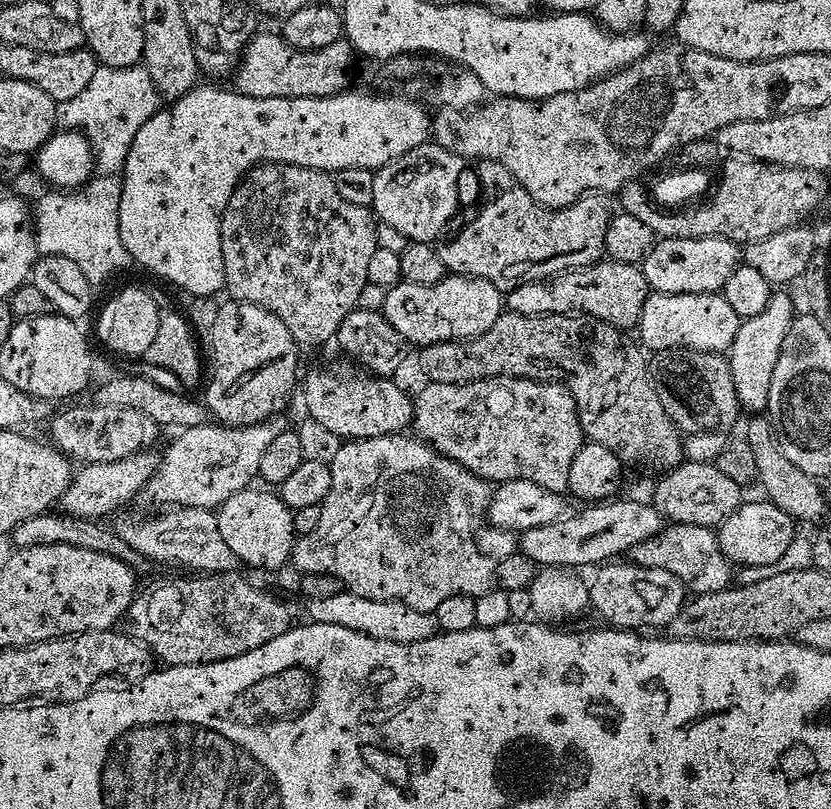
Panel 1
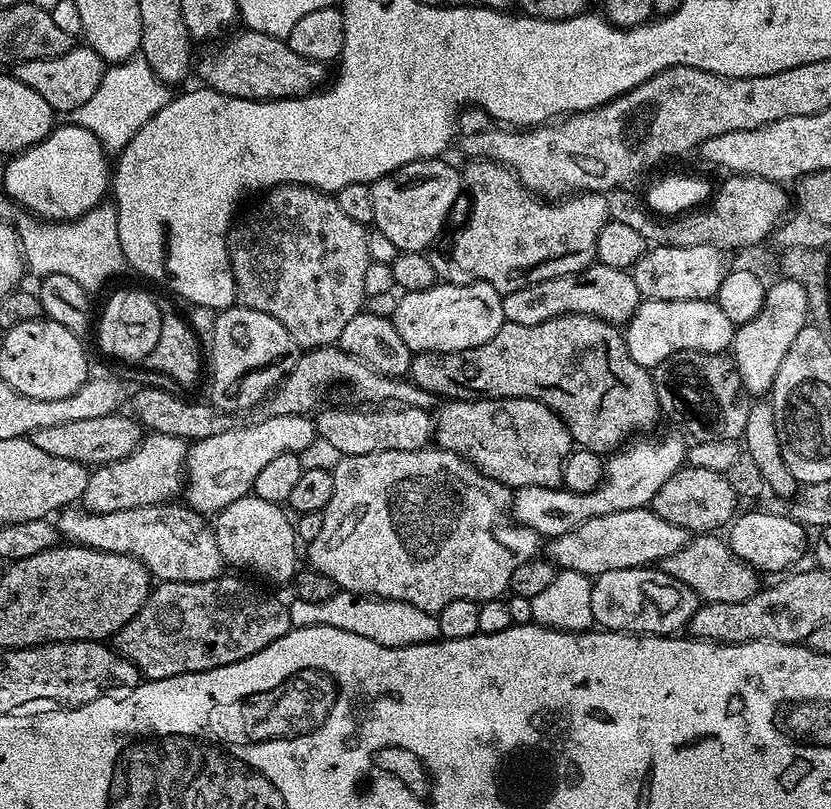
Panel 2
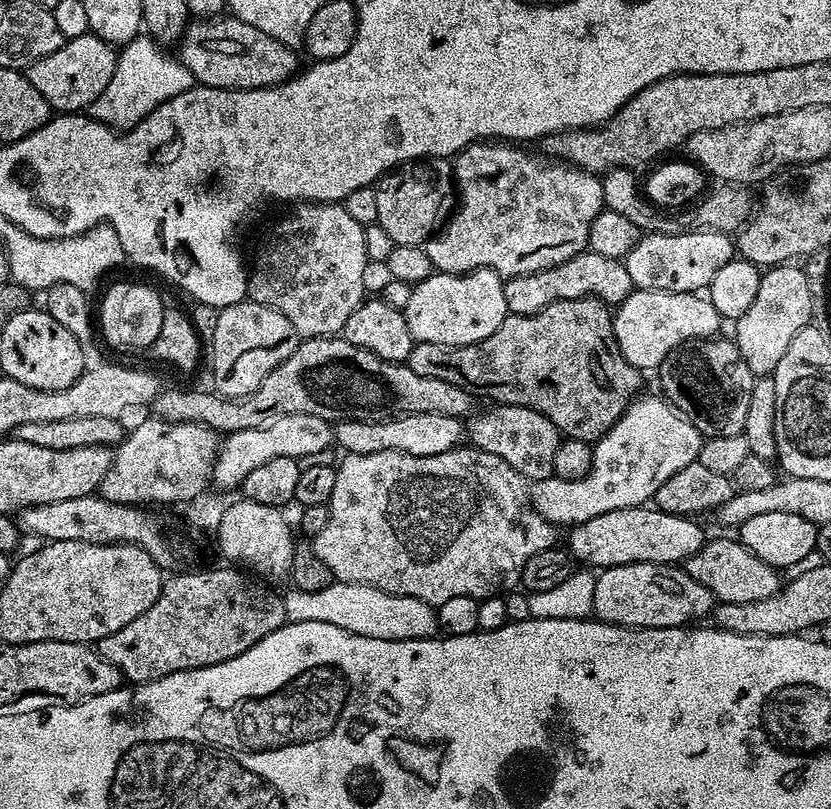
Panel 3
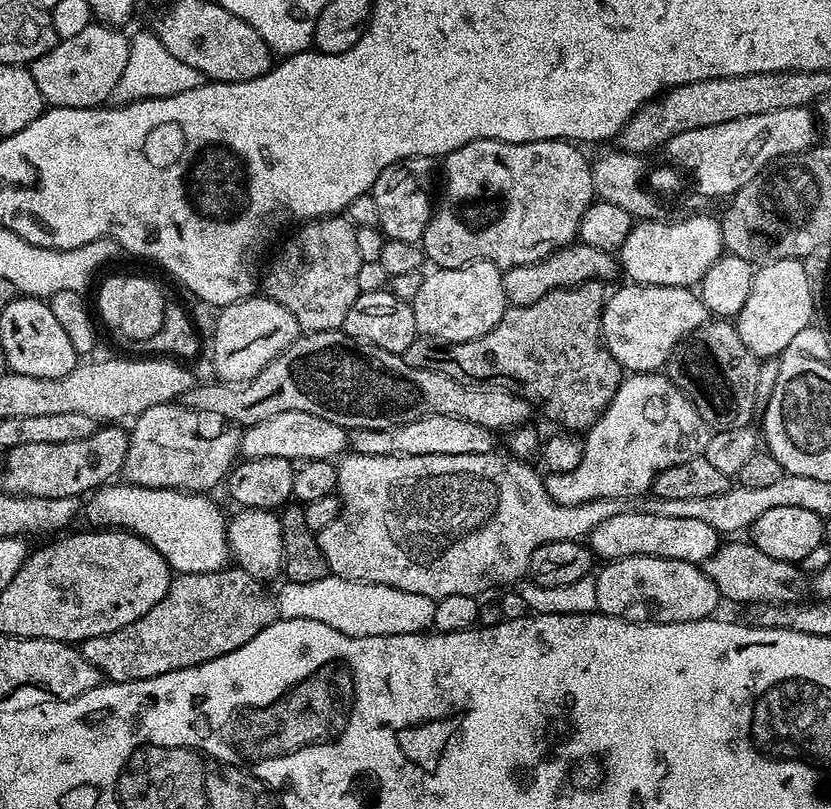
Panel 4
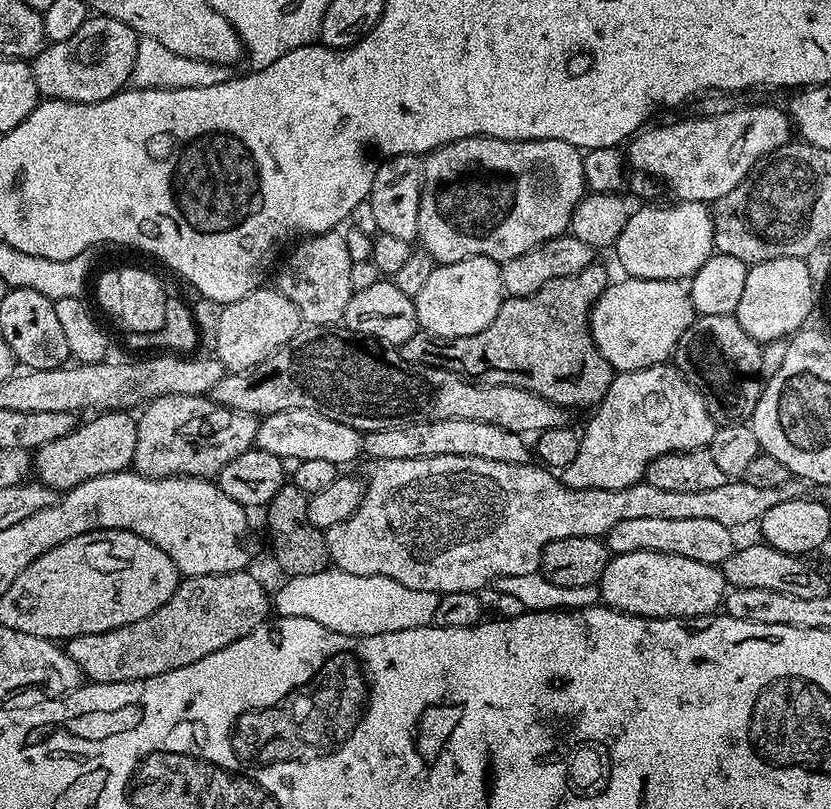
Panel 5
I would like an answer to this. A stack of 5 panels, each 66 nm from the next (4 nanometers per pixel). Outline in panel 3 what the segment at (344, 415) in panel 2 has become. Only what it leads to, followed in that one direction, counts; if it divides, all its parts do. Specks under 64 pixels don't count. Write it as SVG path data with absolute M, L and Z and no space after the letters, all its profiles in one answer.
M423 412L397 416L383 422L341 420L335 425L334 440L348 454L378 454L379 452L409 452L415 456L442 454L457 447L465 439L466 428L459 416L443 416L437 412Z

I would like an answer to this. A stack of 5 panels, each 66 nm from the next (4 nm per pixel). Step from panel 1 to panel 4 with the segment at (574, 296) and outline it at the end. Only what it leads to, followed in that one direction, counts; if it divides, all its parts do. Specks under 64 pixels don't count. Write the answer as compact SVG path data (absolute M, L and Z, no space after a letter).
M573 242L533 264L503 269L502 290L511 307L530 306L530 302L538 302L538 298L550 294L556 288L573 288L583 280L608 282L615 272L618 272L618 260L613 253Z

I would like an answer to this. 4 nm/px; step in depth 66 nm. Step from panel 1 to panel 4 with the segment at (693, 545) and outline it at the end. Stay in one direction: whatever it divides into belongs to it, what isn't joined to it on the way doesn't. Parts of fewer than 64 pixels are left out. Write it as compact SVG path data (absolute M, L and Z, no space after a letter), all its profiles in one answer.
M732 538L721 543L714 554L704 565L704 573L718 586L721 597L725 601L733 600L736 604L795 604L809 595L810 580L804 577L800 564L782 562L778 558L770 558L770 554L762 554L758 546L751 542L743 544L740 538Z

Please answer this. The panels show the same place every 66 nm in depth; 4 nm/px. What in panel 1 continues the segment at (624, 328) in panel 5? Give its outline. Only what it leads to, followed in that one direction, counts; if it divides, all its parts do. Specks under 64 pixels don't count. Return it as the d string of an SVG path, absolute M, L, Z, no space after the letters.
M658 292L649 295L642 306L638 340L645 349L652 348L653 353L667 352L669 348L692 348L696 352L724 354L731 348L734 334L738 334L741 319L720 292L669 296Z

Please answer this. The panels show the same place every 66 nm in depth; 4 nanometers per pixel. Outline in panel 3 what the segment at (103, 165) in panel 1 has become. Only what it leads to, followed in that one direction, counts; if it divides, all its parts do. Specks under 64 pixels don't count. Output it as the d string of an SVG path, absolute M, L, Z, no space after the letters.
M141 34L135 36L129 44L119 49L114 75L98 98L86 110L87 115L110 128L127 130L142 122L155 108L162 106L170 98L182 94L186 90L197 87L194 74L186 70L179 59L167 56L165 49L157 44L151 36Z

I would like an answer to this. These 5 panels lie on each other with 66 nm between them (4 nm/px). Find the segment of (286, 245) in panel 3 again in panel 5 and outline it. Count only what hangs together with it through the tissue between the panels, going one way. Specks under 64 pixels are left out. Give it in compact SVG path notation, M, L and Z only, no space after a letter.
M333 230L315 233L301 239L292 250L288 257L283 257L284 265L283 260L279 265L281 268L274 281L275 287L286 298L290 298L290 302L294 302L305 325L339 325L343 321L346 306L350 303L353 293L350 286L350 270L353 263L350 250L346 250L344 232Z

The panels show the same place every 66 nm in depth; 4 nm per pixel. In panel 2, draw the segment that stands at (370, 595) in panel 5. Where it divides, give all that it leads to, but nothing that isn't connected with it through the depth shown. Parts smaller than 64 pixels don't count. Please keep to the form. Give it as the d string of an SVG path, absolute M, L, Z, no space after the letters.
M337 590L333 596L322 602L299 598L293 601L288 604L288 613L293 625L298 628L325 624L338 630L350 630L350 634L362 634L362 638L370 638L370 642L395 648L411 644L429 644L440 636L437 617L426 610L418 610L418 606L410 606L410 602L381 600L378 596L359 596L357 592L343 590Z

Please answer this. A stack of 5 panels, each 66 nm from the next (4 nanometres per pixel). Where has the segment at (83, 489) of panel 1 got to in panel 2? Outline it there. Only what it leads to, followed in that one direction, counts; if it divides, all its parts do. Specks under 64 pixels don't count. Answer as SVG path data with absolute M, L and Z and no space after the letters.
M149 431L130 454L121 460L93 467L82 497L83 507L91 512L128 510L147 504L171 501L181 495L186 480L189 445L182 436Z

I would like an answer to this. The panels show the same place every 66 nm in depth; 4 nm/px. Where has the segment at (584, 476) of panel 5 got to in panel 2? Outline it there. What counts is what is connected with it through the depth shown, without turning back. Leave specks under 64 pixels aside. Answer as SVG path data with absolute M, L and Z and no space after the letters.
M656 434L637 435L615 449L604 460L604 479L592 492L571 492L563 486L551 488L523 484L510 496L510 515L513 521L533 528L541 537L551 538L598 514L651 505L654 494L658 494L662 482L666 482L670 474L674 474L686 464L686 443L684 444L683 435L652 435Z

